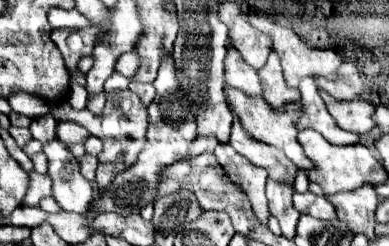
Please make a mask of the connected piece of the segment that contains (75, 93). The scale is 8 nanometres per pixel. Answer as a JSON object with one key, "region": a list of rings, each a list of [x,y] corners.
{"region":[[[72,84],[69,98],[68,103],[73,109],[82,110],[86,107],[88,92],[86,92],[86,88],[82,88],[78,84]]]}

